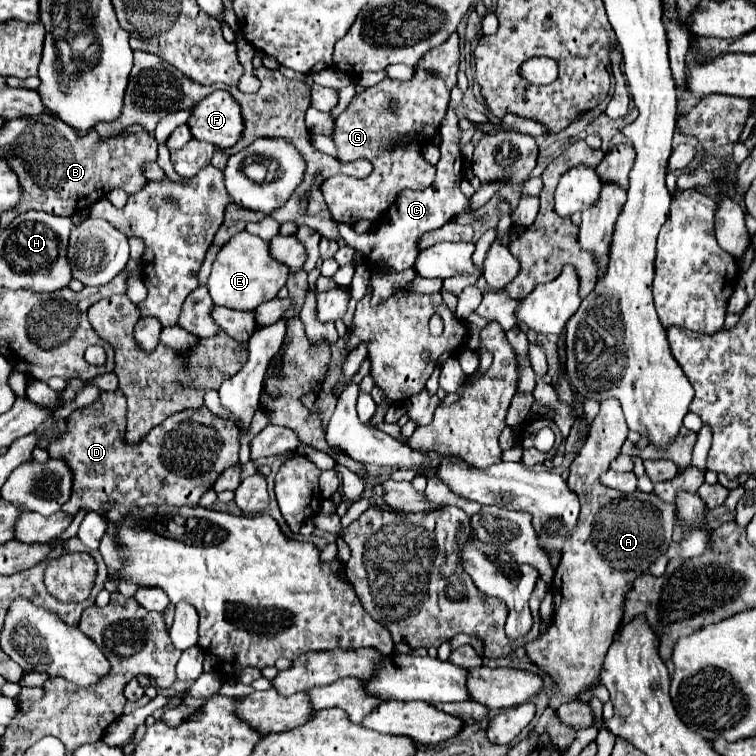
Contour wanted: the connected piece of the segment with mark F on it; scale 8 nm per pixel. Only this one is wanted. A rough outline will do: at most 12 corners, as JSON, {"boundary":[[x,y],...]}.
{"boundary":[[228,90],[192,108],[196,140],[232,148],[244,132],[242,108]]}

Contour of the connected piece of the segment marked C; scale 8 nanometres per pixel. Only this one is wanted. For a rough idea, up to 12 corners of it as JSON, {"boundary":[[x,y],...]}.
{"boundary":[[452,108],[426,190],[404,190],[364,236],[334,220],[368,264],[410,268],[420,238],[466,208]]}

